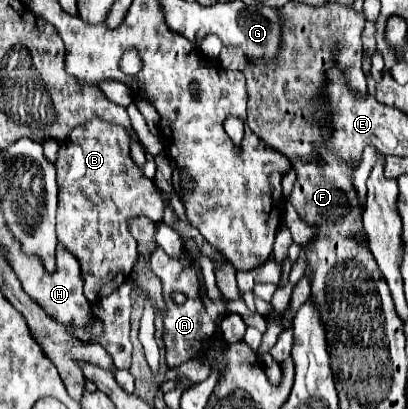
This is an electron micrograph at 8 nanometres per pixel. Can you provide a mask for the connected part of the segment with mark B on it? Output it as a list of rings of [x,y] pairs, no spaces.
[[[88,121],[86,125],[74,127],[68,139],[60,143],[60,151],[56,155],[56,171],[58,171],[58,215],[56,215],[56,233],[58,241],[76,255],[82,269],[84,293],[90,303],[110,295],[118,289],[130,275],[136,261],[136,241],[130,233],[130,217],[150,217],[152,221],[162,221],[164,217],[164,201],[156,189],[156,185],[142,175],[136,163],[130,159],[130,135],[120,125],[110,125],[106,121]]]

